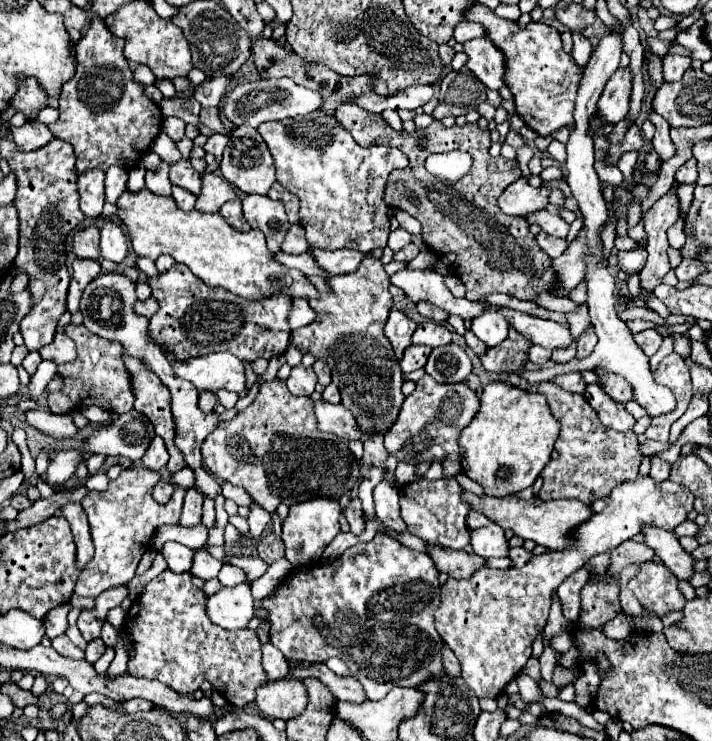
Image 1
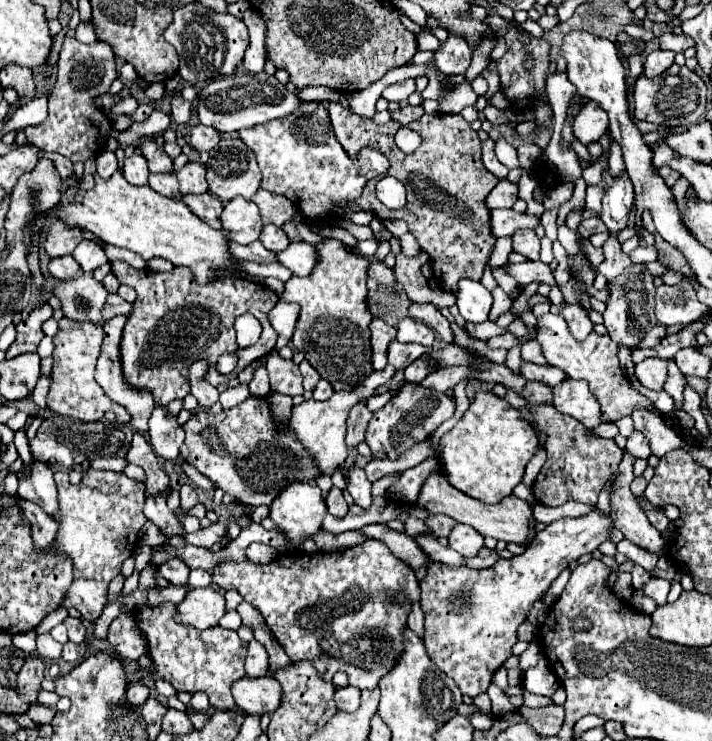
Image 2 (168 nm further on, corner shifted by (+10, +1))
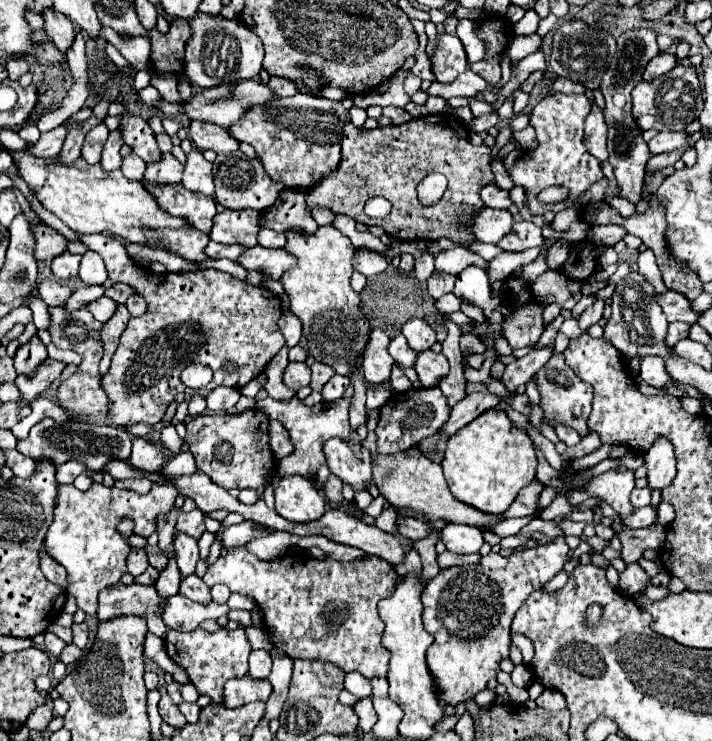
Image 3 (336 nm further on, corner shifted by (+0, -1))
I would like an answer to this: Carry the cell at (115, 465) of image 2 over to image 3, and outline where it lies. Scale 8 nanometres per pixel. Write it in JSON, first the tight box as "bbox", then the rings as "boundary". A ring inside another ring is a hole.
{"bbox":[114,478,152,494],"boundary":[[[146,478],[130,479],[130,480],[115,480],[114,485],[119,489],[136,490],[138,494],[148,494],[148,490],[152,488],[152,484]]]}

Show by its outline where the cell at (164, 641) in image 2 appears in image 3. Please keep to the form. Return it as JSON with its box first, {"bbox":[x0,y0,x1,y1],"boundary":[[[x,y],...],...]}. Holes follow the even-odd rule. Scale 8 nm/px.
{"bbox":[164,628,252,704],"boundary":[[[202,628],[188,632],[188,634],[168,630],[164,642],[166,642],[168,656],[188,672],[190,682],[196,686],[196,690],[200,694],[210,696],[212,702],[216,702],[216,704],[222,704],[224,682],[230,678],[240,678],[248,672],[248,654],[252,648],[246,640],[244,628],[224,630],[224,634],[210,634]]]}

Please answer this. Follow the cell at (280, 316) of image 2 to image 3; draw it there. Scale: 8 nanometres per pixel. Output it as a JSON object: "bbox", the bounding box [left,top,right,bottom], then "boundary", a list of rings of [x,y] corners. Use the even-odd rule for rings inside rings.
{"bbox":[278,310,302,348],"boundary":[[[290,310],[280,316],[278,326],[280,326],[280,332],[286,338],[286,346],[288,348],[292,348],[292,346],[296,346],[300,342],[300,338],[302,338],[302,324],[300,324],[300,318],[296,318]]]}

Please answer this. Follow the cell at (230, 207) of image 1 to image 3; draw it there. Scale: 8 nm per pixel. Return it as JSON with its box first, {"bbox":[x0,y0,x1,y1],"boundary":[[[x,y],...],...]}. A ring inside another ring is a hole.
{"bbox":[142,180,216,232],"boundary":[[[142,180],[144,188],[156,198],[158,206],[170,216],[184,218],[192,228],[206,232],[216,214],[216,200],[200,192],[188,192],[182,184],[152,184]]]}

